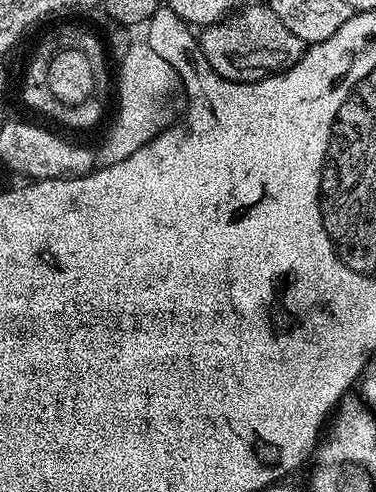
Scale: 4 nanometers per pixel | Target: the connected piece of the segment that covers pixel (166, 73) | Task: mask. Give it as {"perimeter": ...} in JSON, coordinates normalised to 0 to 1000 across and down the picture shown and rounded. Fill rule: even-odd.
{"perimeter":[[[383,81],[356,85],[324,110],[324,128],[309,134],[309,175],[314,167],[314,242],[303,248],[303,258],[293,264],[293,274],[282,280],[282,291],[263,305],[255,305],[255,329],[261,337],[295,337],[319,333],[319,325],[340,325],[362,301],[394,293],[412,274],[428,270],[444,246],[441,228],[447,224],[447,195],[471,169],[471,150],[463,148],[455,132],[412,104]]]}

